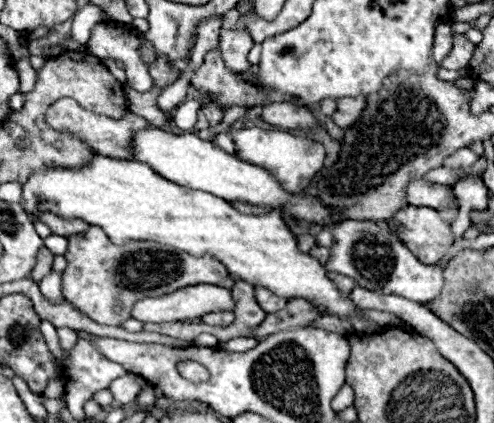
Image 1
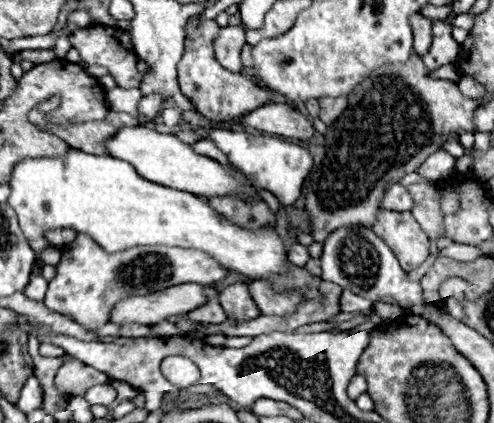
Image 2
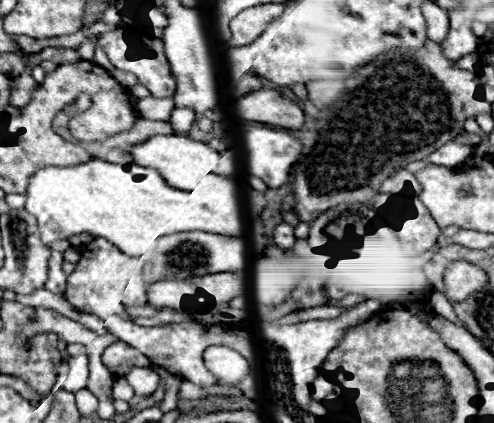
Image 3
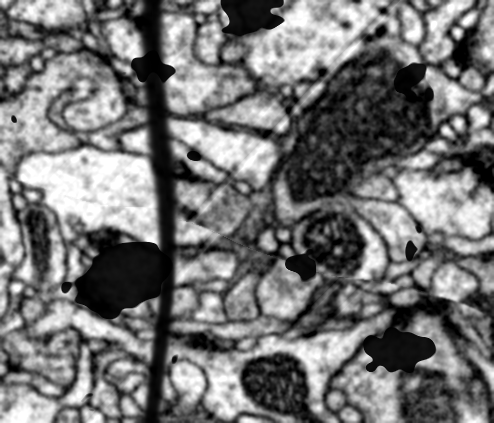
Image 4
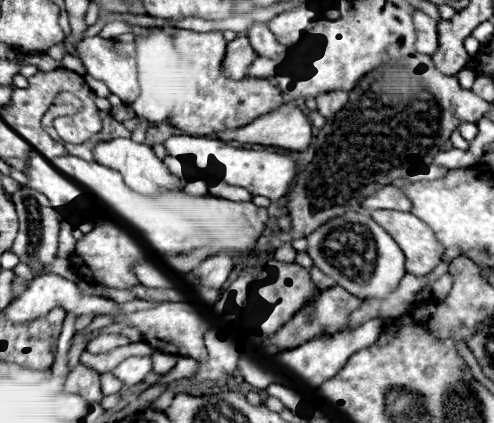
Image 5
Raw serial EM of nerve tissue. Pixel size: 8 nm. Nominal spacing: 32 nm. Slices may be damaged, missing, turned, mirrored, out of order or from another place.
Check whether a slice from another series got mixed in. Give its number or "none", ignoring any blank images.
none

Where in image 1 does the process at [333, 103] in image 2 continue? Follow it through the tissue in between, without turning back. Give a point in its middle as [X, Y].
[349, 112]

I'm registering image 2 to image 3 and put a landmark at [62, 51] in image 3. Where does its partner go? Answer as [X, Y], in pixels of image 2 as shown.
[37, 52]

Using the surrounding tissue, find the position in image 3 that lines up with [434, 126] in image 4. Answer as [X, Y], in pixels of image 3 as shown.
[458, 121]

